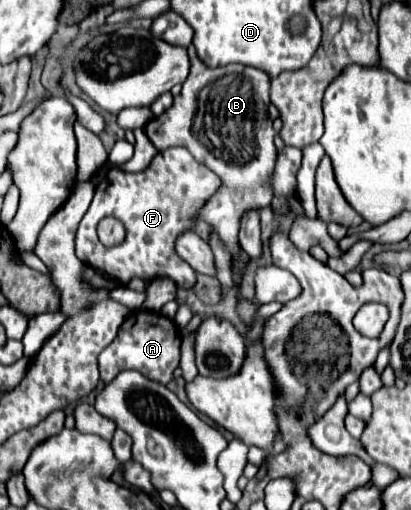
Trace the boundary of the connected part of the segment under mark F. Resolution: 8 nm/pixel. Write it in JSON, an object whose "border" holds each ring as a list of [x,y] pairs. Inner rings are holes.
{"border":[[[168,148],[150,162],[150,166],[136,174],[122,170],[108,170],[106,178],[98,182],[94,200],[76,230],[76,256],[94,270],[106,272],[118,284],[128,284],[132,278],[148,282],[156,276],[166,276],[176,282],[178,288],[192,288],[196,272],[174,252],[176,236],[192,228],[198,208],[220,186],[218,176],[196,162],[186,148]],[[114,216],[126,226],[126,242],[122,246],[106,248],[100,244],[96,226],[102,218]]]}

